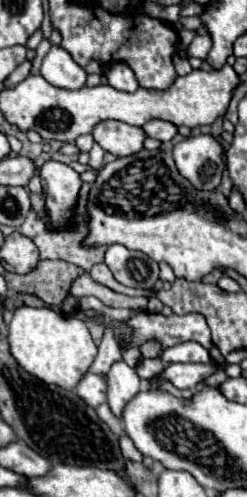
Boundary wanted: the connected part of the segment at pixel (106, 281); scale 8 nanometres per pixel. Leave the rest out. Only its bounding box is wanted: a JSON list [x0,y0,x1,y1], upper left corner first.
[91,264,151,298]

